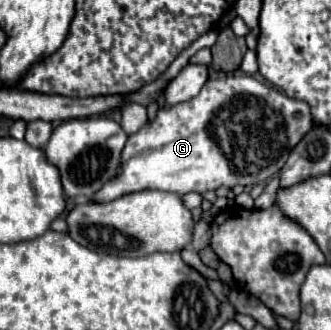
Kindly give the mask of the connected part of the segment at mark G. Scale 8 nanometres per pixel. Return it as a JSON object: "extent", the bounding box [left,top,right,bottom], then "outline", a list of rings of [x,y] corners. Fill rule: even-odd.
{"extent":[90,73,314,203],"outline":[[[230,73],[208,79],[200,95],[172,107],[160,107],[152,121],[148,121],[140,131],[128,135],[128,141],[120,155],[122,173],[106,181],[92,195],[90,203],[110,203],[122,195],[146,189],[176,191],[178,195],[186,195],[190,191],[216,191],[222,185],[256,185],[274,177],[282,169],[286,155],[312,127],[314,119],[308,103],[284,95],[272,85],[254,79],[252,75]]]}

